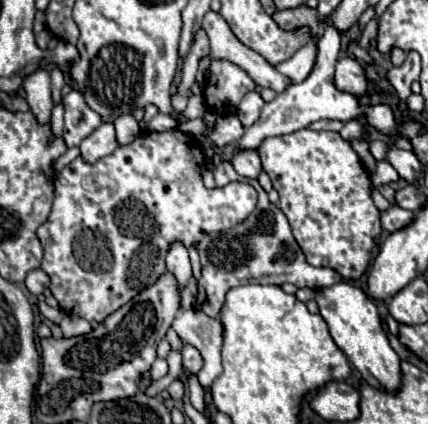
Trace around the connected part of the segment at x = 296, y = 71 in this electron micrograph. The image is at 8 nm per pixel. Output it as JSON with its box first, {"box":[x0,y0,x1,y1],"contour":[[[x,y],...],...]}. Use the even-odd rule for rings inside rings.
{"box":[275,39,317,81],"contour":[[[311,39],[291,59],[275,65],[275,69],[279,69],[279,73],[283,73],[285,77],[289,77],[291,81],[303,81],[309,75],[313,63],[315,63],[315,53],[317,53],[315,39]]]}

